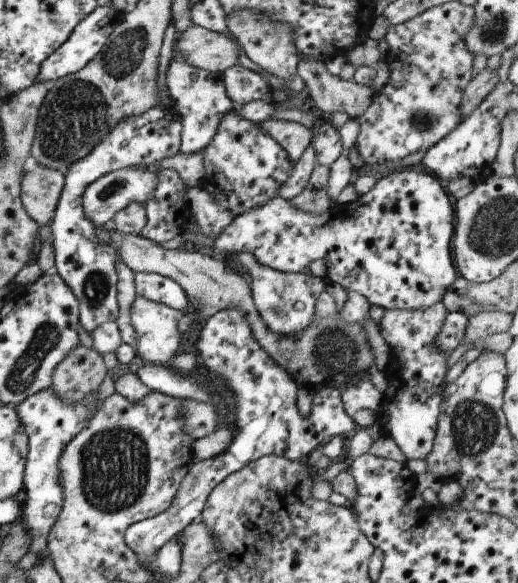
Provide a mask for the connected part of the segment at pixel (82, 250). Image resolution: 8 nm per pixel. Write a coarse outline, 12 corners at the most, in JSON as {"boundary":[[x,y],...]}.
{"boundary":[[180,115],[126,117],[64,174],[48,224],[54,268],[88,334],[118,316],[116,252],[82,193],[180,151]]}

